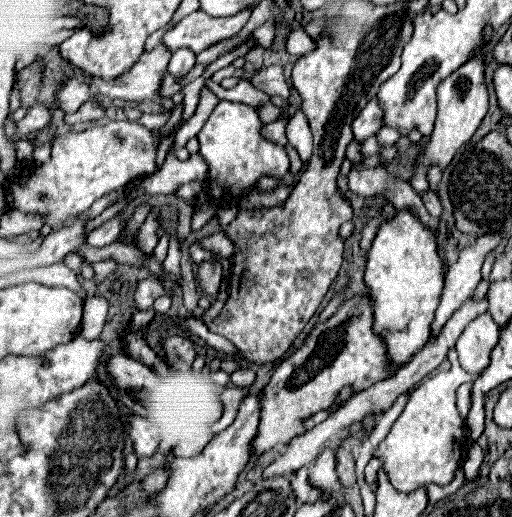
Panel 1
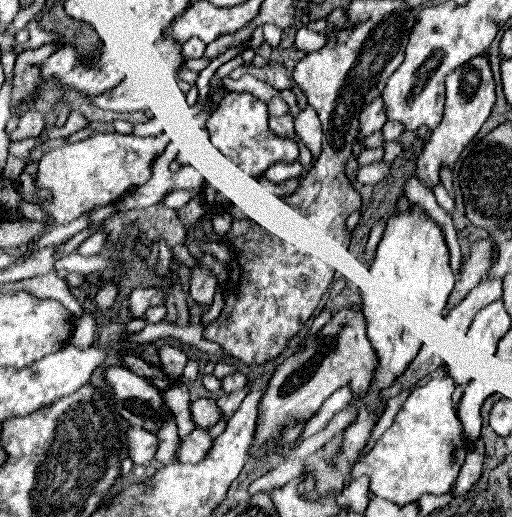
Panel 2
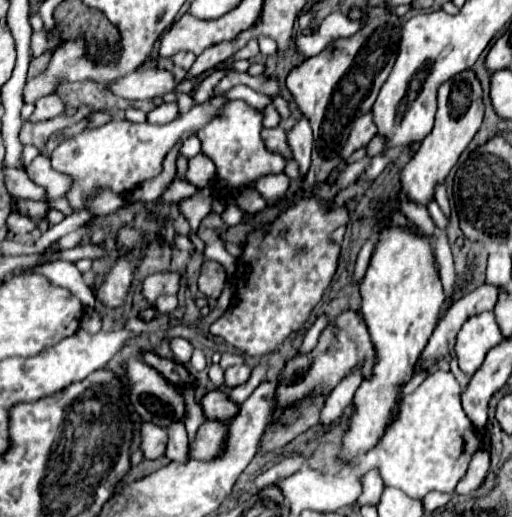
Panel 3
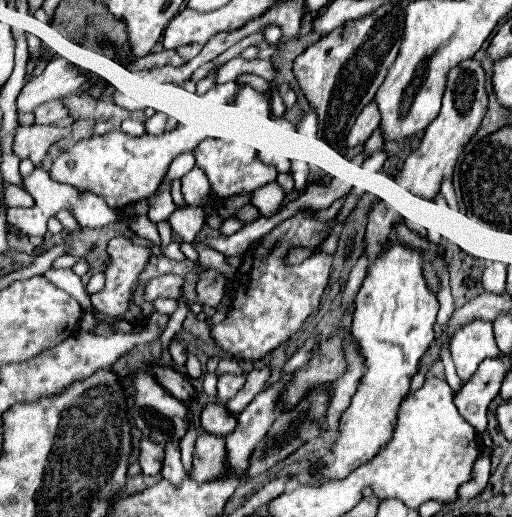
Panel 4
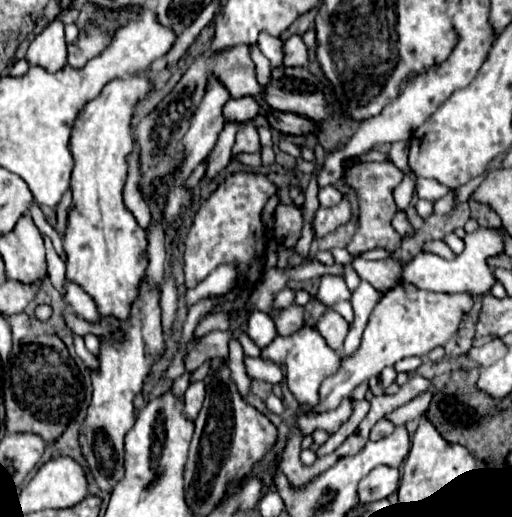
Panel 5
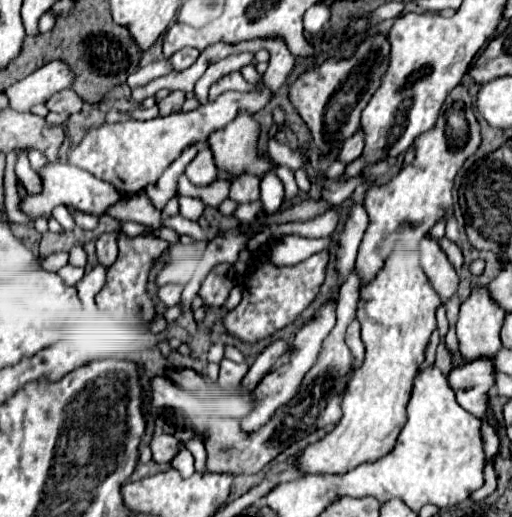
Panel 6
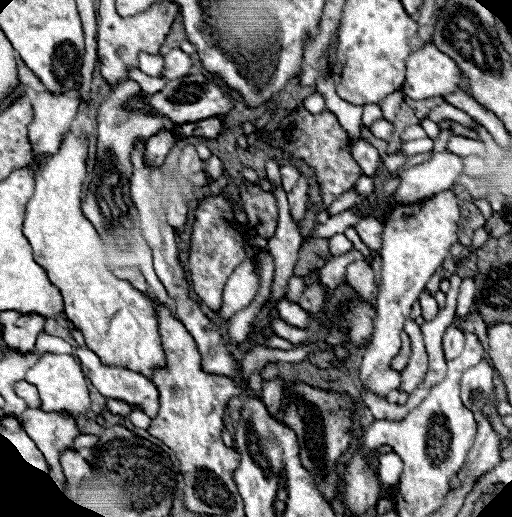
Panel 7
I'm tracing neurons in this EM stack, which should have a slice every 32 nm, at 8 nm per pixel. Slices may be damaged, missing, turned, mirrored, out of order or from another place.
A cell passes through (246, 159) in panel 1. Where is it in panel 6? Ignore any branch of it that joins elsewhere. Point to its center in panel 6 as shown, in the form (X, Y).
(235, 150)

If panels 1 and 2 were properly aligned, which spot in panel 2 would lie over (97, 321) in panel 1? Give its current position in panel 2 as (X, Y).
(87, 332)

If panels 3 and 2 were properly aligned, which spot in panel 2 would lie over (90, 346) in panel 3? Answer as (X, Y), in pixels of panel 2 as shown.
(80, 357)

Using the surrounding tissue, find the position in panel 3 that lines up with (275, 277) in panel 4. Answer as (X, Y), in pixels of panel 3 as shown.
(278, 270)

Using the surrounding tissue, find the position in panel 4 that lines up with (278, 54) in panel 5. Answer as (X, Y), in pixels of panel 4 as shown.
(170, 464)

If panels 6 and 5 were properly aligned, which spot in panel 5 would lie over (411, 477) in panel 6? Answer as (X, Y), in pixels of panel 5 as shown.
(45, 93)

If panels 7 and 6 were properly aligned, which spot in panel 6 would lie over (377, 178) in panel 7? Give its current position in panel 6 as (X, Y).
(115, 224)

